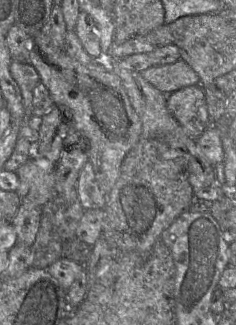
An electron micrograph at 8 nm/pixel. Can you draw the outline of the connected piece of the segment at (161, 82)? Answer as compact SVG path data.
M180 59L171 64L152 65L143 71L142 75L153 87L165 95L184 87L200 84L197 73Z

